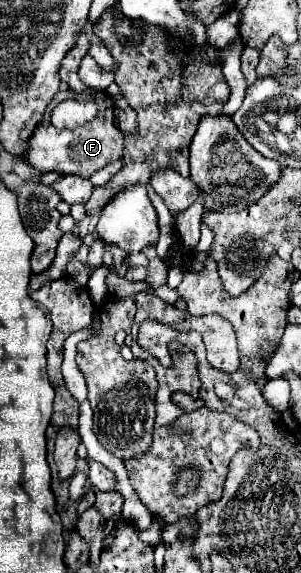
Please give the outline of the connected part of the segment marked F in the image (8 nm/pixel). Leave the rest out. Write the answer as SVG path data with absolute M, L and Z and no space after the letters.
M72 89L59 92L51 103L48 105L44 114L43 125L39 125L33 133L33 137L29 139L29 147L27 147L27 159L31 165L35 165L35 169L47 173L47 171L61 171L61 173L71 173L71 175L79 175L83 179L89 179L95 171L103 169L105 165L109 165L109 161L117 161L123 159L123 133L117 129L115 121L113 121L113 101L109 97L109 101L99 103L99 115L97 119L93 119L91 123L85 123L83 127L77 129L57 129L50 122L51 111L65 99L77 99L83 101L87 97L107 98L107 95L99 92L97 94L76 93Z

